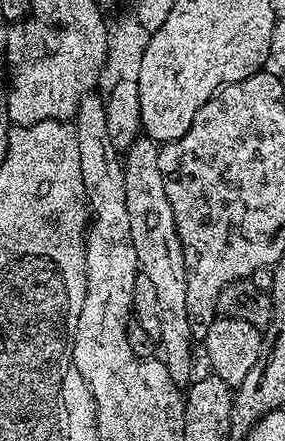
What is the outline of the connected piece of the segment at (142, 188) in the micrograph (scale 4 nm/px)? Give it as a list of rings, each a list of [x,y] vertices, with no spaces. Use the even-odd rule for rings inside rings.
[[[140,137],[122,156],[125,173],[125,206],[129,212],[129,237],[133,237],[133,250],[137,253],[139,274],[149,277],[157,292],[157,317],[161,324],[161,337],[157,340],[162,352],[163,364],[169,369],[169,377],[180,385],[192,382],[191,370],[195,367],[195,355],[191,352],[193,336],[189,329],[189,309],[185,305],[187,270],[185,253],[181,249],[181,237],[177,237],[177,225],[173,221],[173,205],[165,194],[165,181],[161,181],[160,144]]]

